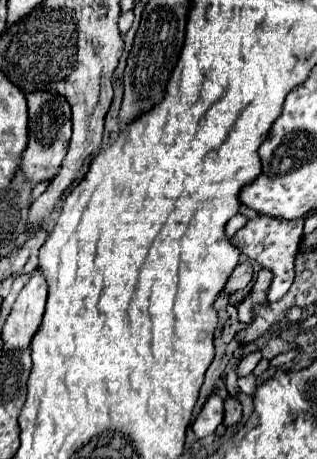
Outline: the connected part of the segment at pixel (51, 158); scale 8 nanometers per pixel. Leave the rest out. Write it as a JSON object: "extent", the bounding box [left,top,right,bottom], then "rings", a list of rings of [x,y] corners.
{"extent":[22,91,72,183],"rings":[[[34,91],[28,93],[26,99],[28,99],[28,113],[30,113],[30,121],[28,121],[30,139],[22,157],[22,171],[26,173],[30,183],[42,183],[46,179],[56,177],[60,171],[60,163],[68,151],[68,141],[72,135],[72,121],[70,121],[72,113],[68,101],[58,93]]]}

